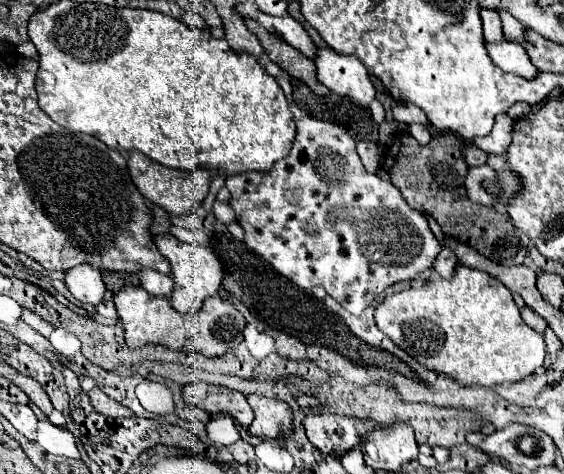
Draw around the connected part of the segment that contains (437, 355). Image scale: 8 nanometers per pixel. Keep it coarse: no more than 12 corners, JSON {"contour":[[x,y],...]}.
{"contour":[[492,275],[388,295],[378,329],[460,385],[532,375],[544,337]]}

